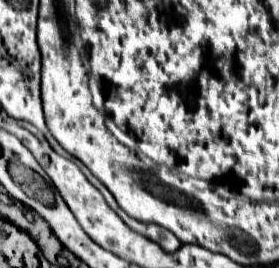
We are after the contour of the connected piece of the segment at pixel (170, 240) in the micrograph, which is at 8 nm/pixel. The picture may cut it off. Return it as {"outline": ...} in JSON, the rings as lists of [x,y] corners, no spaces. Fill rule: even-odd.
{"outline":[[[101,189],[101,193],[105,195],[105,201],[107,204],[119,215],[133,231],[137,231],[137,233],[141,233],[141,235],[145,235],[145,237],[149,237],[151,241],[155,241],[157,245],[161,245],[165,251],[177,251],[179,247],[181,247],[181,241],[171,233],[171,231],[167,231],[167,229],[163,229],[163,227],[159,227],[159,225],[155,225],[155,223],[139,223],[137,219],[133,219],[133,217],[129,217],[127,213],[125,213],[115,201],[113,195],[105,189]]]}

